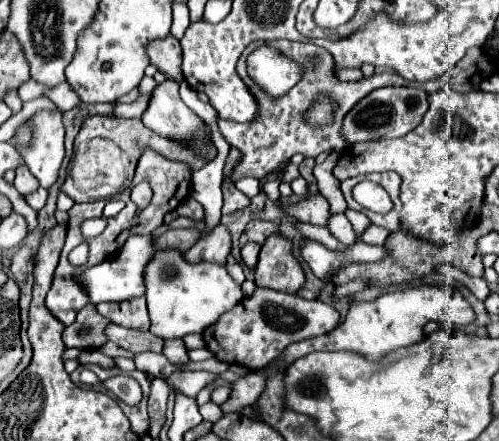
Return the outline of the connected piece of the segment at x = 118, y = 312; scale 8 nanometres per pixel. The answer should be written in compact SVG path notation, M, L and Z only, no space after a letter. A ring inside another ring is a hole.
M141 298L137 300L129 300L127 304L111 304L111 302L103 302L103 304L95 304L95 310L111 320L113 324L119 324L123 328L135 328L135 330L149 330L149 312L147 312L147 304Z

